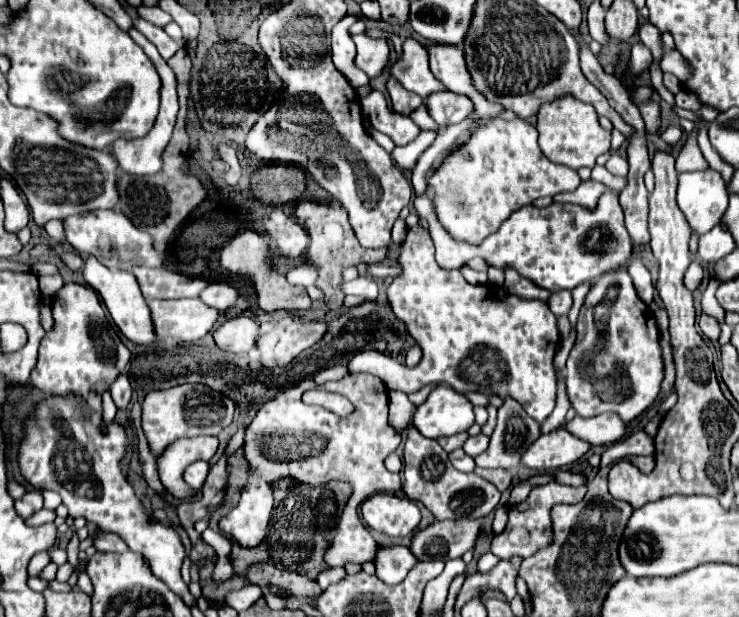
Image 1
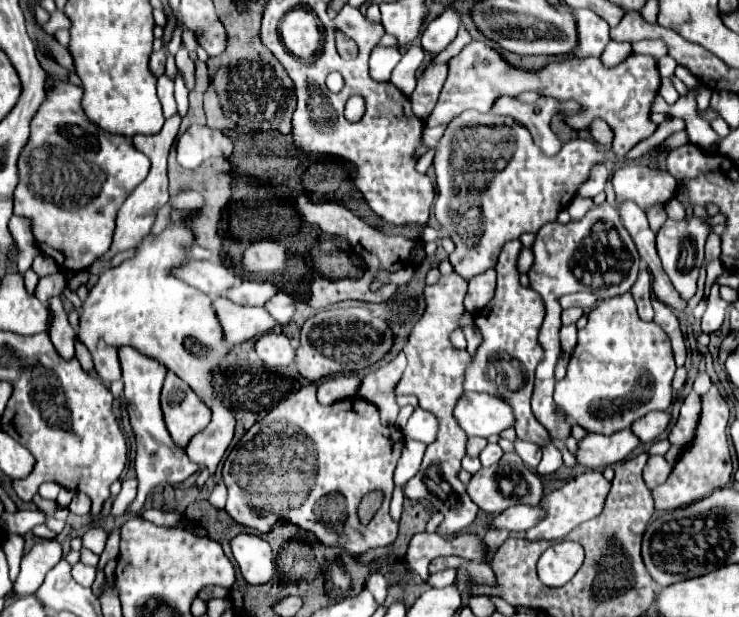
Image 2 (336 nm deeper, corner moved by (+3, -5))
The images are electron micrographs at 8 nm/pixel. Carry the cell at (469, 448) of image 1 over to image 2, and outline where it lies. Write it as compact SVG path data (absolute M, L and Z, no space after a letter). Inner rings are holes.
M489 443L489 445L479 453L479 459L481 459L481 465L483 465L483 467L491 467L493 463L497 463L497 461L501 459L501 455L503 455L501 447L499 447L497 443Z

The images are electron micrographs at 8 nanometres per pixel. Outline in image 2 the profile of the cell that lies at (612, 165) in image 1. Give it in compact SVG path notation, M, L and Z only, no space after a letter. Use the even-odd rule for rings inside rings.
M627 165L613 173L611 177L617 201L631 199L641 209L651 207L653 203L665 203L675 195L677 181L661 167L651 165Z

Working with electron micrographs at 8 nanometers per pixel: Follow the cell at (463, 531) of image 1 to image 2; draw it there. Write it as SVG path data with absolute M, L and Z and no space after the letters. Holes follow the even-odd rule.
M513 505L499 513L491 521L491 529L505 529L509 533L525 533L531 529L539 519L543 517L539 507L529 507L529 505Z

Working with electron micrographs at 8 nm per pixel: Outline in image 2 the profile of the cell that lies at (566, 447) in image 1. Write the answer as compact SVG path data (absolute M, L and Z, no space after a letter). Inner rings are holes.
M631 429L617 431L613 435L587 433L577 445L575 459L587 469L603 469L623 461L637 445L639 439L631 433Z

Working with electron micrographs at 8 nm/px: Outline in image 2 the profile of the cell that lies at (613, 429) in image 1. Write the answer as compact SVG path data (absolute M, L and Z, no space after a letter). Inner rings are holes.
M653 411L653 413L647 413L645 417L637 419L631 425L631 431L641 439L641 443L651 443L653 439L657 439L667 429L669 419L671 419L669 413Z

